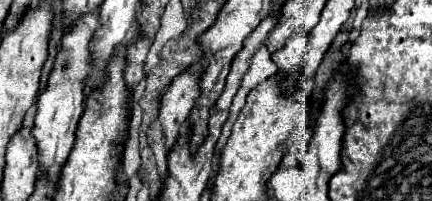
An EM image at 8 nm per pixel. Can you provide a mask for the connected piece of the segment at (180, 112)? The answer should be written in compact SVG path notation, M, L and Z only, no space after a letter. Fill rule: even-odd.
M191 66L185 74L177 76L173 84L167 88L167 92L161 98L159 108L159 122L165 134L165 148L167 152L175 146L175 140L181 132L181 126L187 122L195 100L199 96L199 74L201 70L197 66Z

